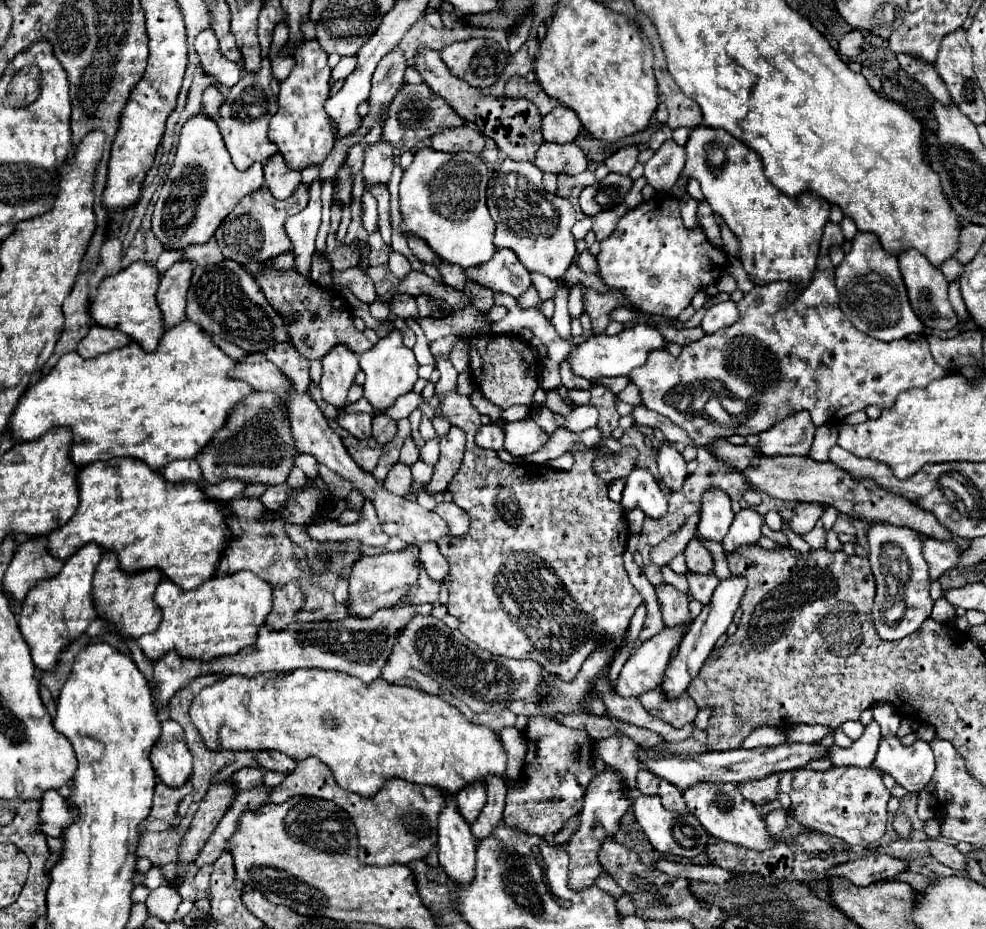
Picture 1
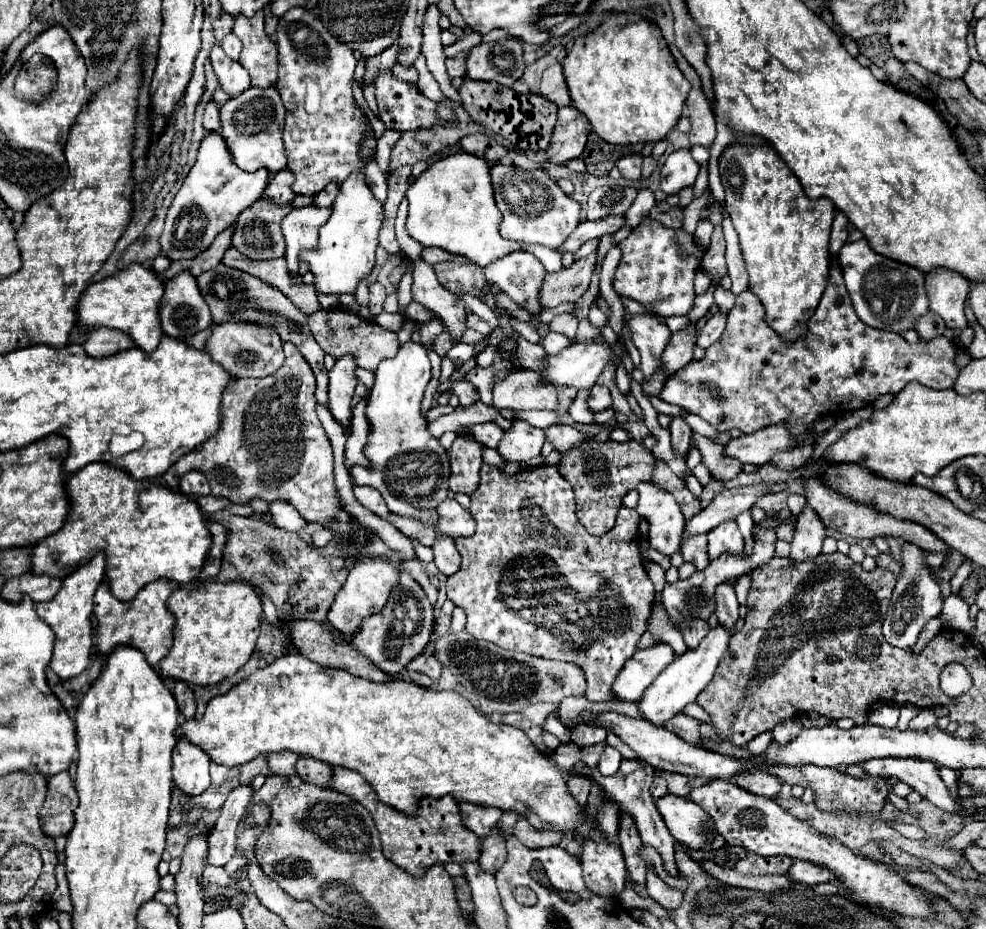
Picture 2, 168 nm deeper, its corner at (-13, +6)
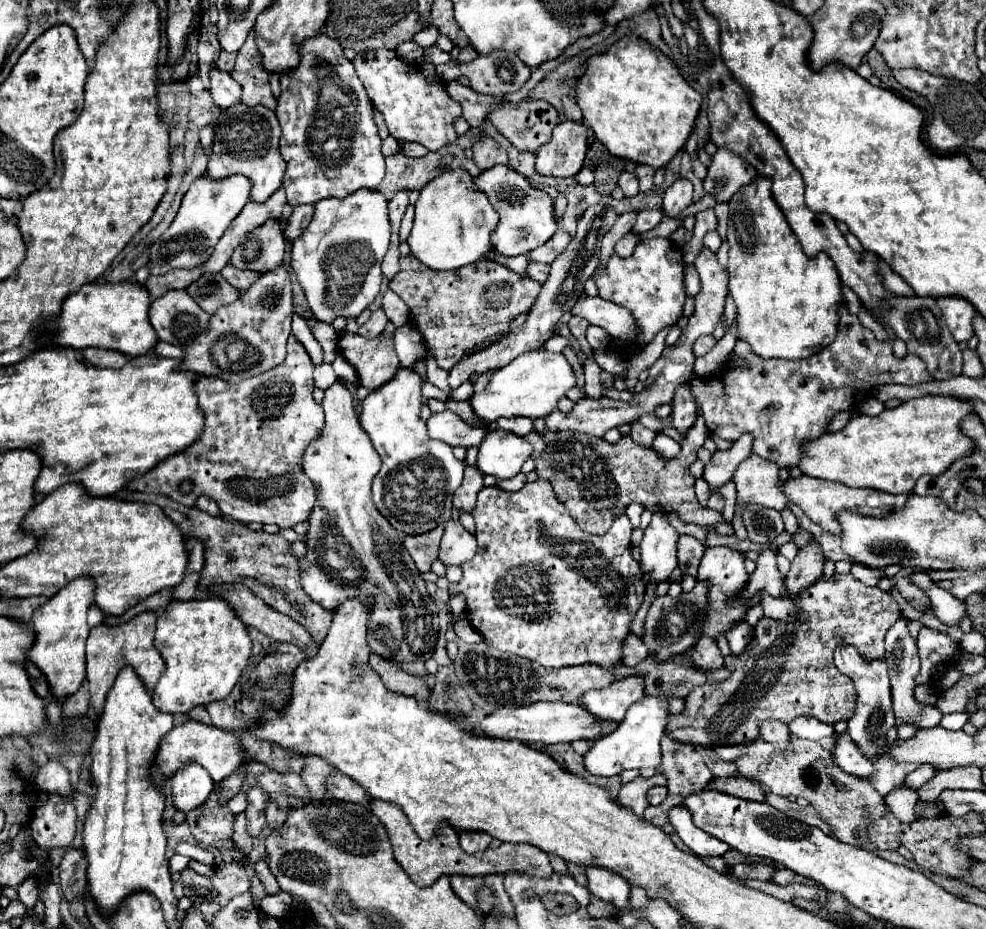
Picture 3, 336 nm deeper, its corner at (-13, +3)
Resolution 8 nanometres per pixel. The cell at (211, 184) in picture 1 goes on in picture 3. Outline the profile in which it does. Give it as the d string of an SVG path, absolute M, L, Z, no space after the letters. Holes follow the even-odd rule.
M207 174L195 178L189 192L181 200L181 208L175 220L161 236L159 244L151 246L149 258L151 274L165 274L173 268L195 268L203 264L213 254L217 240L225 234L233 218L243 210L243 206L249 200L251 200L251 182L241 174L223 178L221 182L209 178Z

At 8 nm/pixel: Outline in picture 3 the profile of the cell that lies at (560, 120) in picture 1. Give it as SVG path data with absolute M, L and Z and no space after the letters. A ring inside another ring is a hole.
M563 120L555 126L551 140L537 150L537 172L543 176L575 176L585 160L587 132L581 122Z

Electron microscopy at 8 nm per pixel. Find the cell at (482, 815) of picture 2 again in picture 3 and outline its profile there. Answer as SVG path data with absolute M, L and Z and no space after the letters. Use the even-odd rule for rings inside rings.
M465 832L465 834L459 834L459 842L467 854L473 854L473 852L487 850L491 844L491 838L489 834L481 834L481 832Z

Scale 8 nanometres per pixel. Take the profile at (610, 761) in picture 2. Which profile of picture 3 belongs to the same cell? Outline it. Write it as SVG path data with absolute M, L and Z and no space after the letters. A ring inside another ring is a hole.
M667 694L665 698L645 696L641 702L633 704L613 734L597 740L589 748L585 756L585 768L595 776L617 776L621 770L627 770L627 768L637 768L637 770L657 768L661 764L659 740L669 720L669 700L671 698L673 694Z

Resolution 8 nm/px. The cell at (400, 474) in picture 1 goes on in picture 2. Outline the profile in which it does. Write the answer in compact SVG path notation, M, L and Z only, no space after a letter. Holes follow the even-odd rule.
M405 343L393 359L385 359L375 371L375 383L367 397L369 437L365 457L369 468L355 465L349 470L353 485L369 485L381 493L391 513L401 517L421 517L425 509L437 509L449 495L449 455L429 433L429 421L421 413L423 391L431 379L431 363L421 343Z

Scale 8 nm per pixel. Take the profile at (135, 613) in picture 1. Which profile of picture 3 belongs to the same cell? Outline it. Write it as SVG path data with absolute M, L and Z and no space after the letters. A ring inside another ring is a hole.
M147 610L147 612L133 616L129 622L123 622L117 626L109 626L109 624L101 622L99 626L91 628L89 638L87 638L87 680L89 680L89 692L91 692L89 702L95 706L97 714L103 710L105 696L123 666L131 664L137 670L137 674L141 676L141 680L145 682L149 692L155 688L159 676L165 672L165 662L153 642L155 618L157 618L157 612Z

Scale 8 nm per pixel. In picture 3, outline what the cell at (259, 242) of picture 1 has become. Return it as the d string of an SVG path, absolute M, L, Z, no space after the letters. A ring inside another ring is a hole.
M269 220L257 230L249 232L231 256L231 264L237 268L249 268L257 272L269 272L281 266L285 256L285 238L279 220Z

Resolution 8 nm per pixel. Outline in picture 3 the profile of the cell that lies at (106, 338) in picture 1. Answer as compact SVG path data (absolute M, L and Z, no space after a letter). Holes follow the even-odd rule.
M83 348L83 350L79 350L79 356L85 362L89 362L93 366L101 366L101 368L121 368L129 360L123 352L105 350L105 348Z

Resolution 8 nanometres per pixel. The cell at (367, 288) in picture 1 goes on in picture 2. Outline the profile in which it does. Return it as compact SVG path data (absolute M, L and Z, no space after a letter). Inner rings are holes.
M373 283L369 287L369 311L373 317L377 317L381 311L383 311L383 301L385 301L387 293L385 293L385 287L381 283Z

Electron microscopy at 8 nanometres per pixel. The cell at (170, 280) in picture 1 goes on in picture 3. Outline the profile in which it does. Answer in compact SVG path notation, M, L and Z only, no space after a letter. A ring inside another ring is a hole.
M167 290L149 308L149 320L159 340L177 346L187 346L197 334L205 332L209 318L185 290Z

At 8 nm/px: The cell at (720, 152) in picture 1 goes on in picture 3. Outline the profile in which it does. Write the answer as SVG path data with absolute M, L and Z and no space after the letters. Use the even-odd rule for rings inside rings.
M763 174L741 188L729 200L729 294L737 304L737 338L751 344L753 352L761 358L807 358L835 340L837 332L837 306L843 300L839 274L833 260L827 254L809 258L793 230L789 228L785 214L777 206L771 194L771 180Z

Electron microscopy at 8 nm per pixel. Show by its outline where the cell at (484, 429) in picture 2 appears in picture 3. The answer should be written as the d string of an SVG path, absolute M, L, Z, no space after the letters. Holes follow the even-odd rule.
M445 410L439 414L433 414L427 420L427 428L429 428L429 436L435 440L443 440L449 446L479 446L479 442L483 442L487 430L481 428L473 428L469 424L465 424L457 414Z

